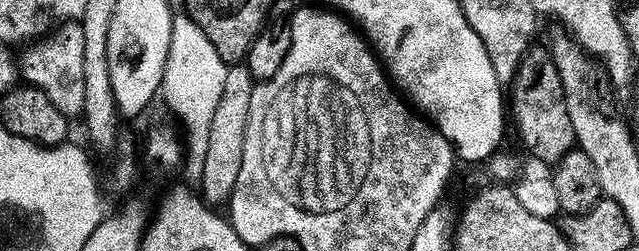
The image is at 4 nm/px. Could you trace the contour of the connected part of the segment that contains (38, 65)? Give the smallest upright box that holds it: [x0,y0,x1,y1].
[19,21,84,117]

